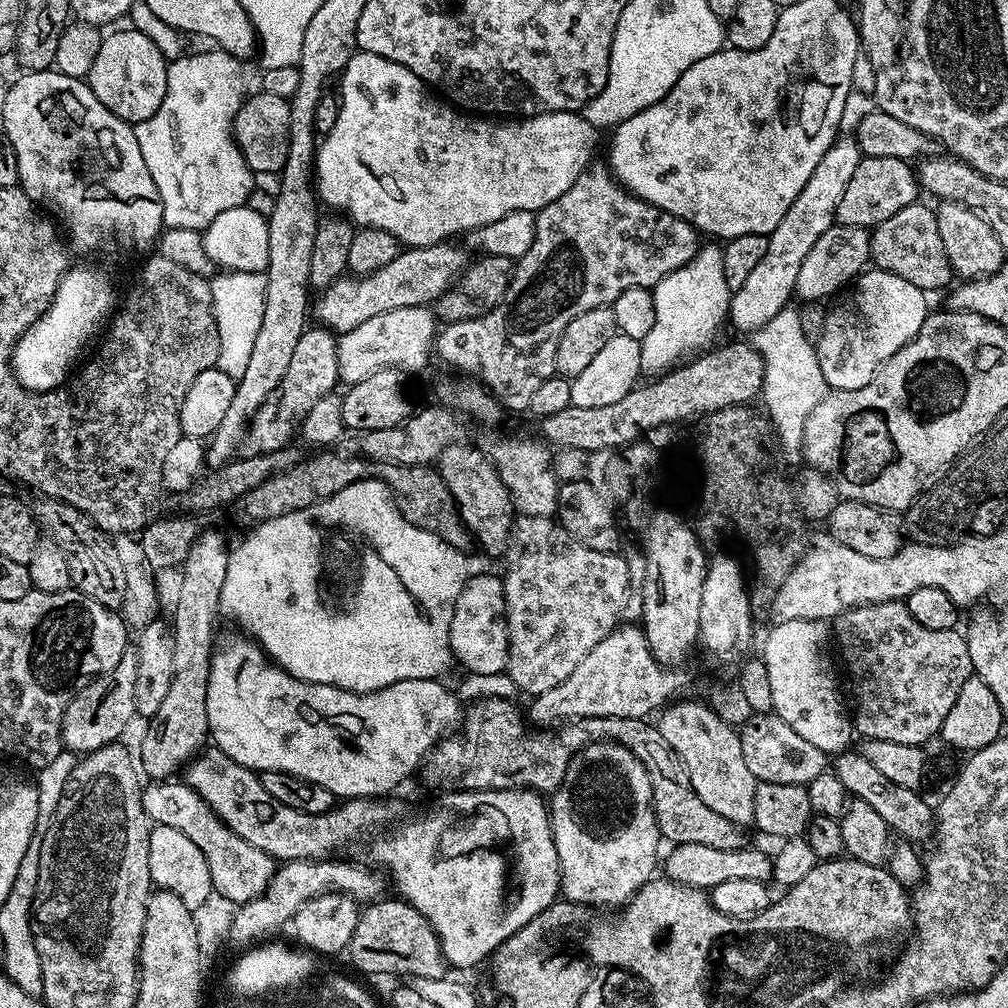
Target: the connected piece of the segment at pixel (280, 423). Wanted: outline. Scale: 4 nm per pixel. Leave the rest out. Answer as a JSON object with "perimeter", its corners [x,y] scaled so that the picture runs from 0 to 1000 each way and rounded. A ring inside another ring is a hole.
{"perimeter":[[[320,323],[303,324],[300,335],[296,335],[296,344],[292,347],[290,358],[284,367],[280,379],[276,379],[276,383],[272,387],[272,391],[268,391],[268,395],[264,395],[264,399],[260,401],[256,407],[256,411],[252,414],[246,427],[244,434],[245,447],[251,452],[263,452],[272,446],[280,446],[287,443],[291,439],[290,432],[293,434],[298,428],[298,422],[302,420],[304,411],[308,411],[308,407],[312,404],[312,399],[315,399],[317,395],[323,395],[330,392],[334,388],[333,381],[338,380],[335,371],[335,347],[333,346],[334,334],[326,329]]]}

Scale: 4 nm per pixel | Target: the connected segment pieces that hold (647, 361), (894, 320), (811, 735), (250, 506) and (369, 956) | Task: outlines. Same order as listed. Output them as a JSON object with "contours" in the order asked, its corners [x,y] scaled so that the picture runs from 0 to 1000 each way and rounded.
{"contours":[[[[702,241],[695,245],[688,258],[681,260],[681,264],[661,272],[661,276],[654,278],[650,286],[646,287],[649,323],[645,331],[635,338],[635,367],[642,372],[644,369],[644,374],[650,375],[674,362],[684,351],[701,346],[711,336],[710,328],[717,321],[719,323],[723,316],[724,291],[720,284],[720,272],[716,268],[718,248],[713,241]]],[[[868,264],[854,270],[844,285],[828,299],[830,302],[820,307],[821,314],[815,335],[809,342],[812,362],[814,363],[822,386],[831,389],[851,387],[862,381],[869,374],[869,368],[887,351],[891,351],[895,343],[902,341],[911,331],[911,327],[915,327],[918,315],[923,313],[920,297],[922,295],[916,286],[907,284],[907,280],[899,280],[899,276],[891,276],[891,272],[883,272]]],[[[789,615],[767,618],[765,622],[758,635],[756,654],[760,669],[764,669],[764,685],[768,688],[766,706],[800,732],[804,740],[810,740],[819,748],[838,745],[847,731],[847,714],[842,703],[841,706],[837,703],[833,679],[825,664],[822,620],[816,615]]],[[[323,450],[312,456],[299,457],[286,468],[278,469],[265,476],[260,482],[244,489],[238,495],[238,503],[249,518],[261,519],[286,509],[299,508],[310,504],[333,489],[358,479],[361,474],[373,474],[384,483],[389,482],[389,490],[393,493],[396,508],[405,518],[424,528],[437,532],[444,541],[456,547],[463,547],[470,534],[460,515],[457,514],[455,503],[436,467],[426,461],[398,462],[397,460],[371,459],[358,453],[343,450],[331,452]]],[[[374,892],[358,904],[355,919],[351,919],[351,927],[343,941],[343,948],[349,951],[350,958],[365,968],[441,968],[442,953],[425,913],[402,893],[385,892]]]]}

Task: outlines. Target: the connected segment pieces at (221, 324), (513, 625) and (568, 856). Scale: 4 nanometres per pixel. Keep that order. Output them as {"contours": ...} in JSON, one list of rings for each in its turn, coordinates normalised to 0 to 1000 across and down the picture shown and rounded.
{"contours":[[[[223,269],[221,272],[211,273],[208,281],[210,283],[210,311],[216,323],[214,364],[219,365],[235,378],[244,368],[244,363],[248,359],[248,347],[252,347],[252,335],[256,335],[256,323],[260,323],[264,276],[261,270]]],[[[516,512],[511,517],[510,531],[502,549],[503,556],[504,564],[498,567],[500,588],[502,589],[502,611],[504,613],[504,661],[502,670],[510,677],[513,685],[517,688],[519,686],[525,687],[525,691],[531,692],[537,690],[542,685],[550,685],[550,681],[562,677],[562,673],[565,673],[565,668],[571,664],[573,657],[577,657],[577,653],[581,653],[581,649],[585,649],[585,645],[589,645],[589,641],[593,637],[597,637],[597,633],[604,631],[616,618],[615,610],[619,607],[619,598],[622,597],[623,591],[625,592],[623,566],[618,551],[610,548],[598,548],[597,546],[585,546],[585,542],[578,540],[572,532],[565,531],[563,525],[555,515],[546,512]]],[[[594,734],[573,744],[562,760],[562,768],[546,790],[546,816],[556,856],[556,884],[568,897],[581,897],[588,903],[611,903],[623,896],[652,863],[651,844],[657,830],[647,803],[647,773],[641,762],[621,740]]]]}

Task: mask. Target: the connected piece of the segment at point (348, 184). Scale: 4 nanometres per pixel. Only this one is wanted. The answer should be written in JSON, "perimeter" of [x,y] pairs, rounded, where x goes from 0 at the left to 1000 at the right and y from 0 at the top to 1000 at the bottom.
{"perimeter":[[[354,51],[353,55],[347,58],[341,70],[336,72],[336,79],[335,121],[331,121],[331,129],[324,131],[316,140],[313,149],[312,186],[316,201],[320,205],[322,202],[325,206],[334,206],[337,209],[334,211],[343,212],[344,217],[357,226],[383,228],[390,236],[396,238],[398,243],[407,246],[418,246],[447,239],[455,230],[457,232],[469,230],[472,226],[482,224],[486,220],[494,220],[494,216],[498,216],[502,212],[511,210],[531,212],[536,207],[546,204],[546,200],[550,200],[550,196],[558,196],[558,192],[562,192],[562,188],[565,188],[565,185],[569,185],[569,181],[573,181],[573,173],[582,171],[589,159],[587,154],[591,151],[593,129],[589,125],[585,125],[585,121],[581,121],[581,117],[575,111],[543,111],[537,115],[508,117],[503,121],[493,121],[488,117],[465,117],[459,110],[453,109],[447,102],[438,98],[420,79],[416,79],[410,71],[403,69],[403,65],[395,65],[395,62],[387,62],[375,54],[359,51]]]}

